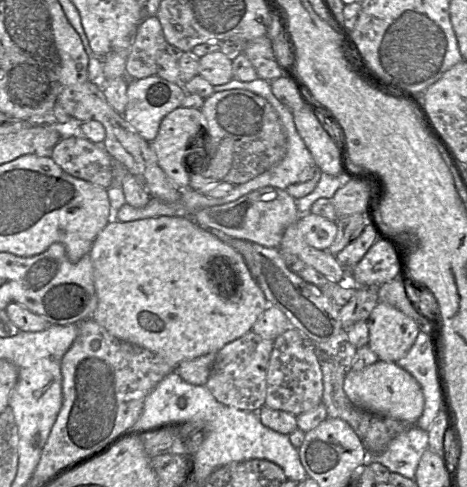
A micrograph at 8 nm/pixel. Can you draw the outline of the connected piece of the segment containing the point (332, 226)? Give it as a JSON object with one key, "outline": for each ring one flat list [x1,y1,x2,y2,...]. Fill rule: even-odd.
{"outline":[[316,214,301,215,297,221,304,241,311,247,327,251,337,235,337,222]]}

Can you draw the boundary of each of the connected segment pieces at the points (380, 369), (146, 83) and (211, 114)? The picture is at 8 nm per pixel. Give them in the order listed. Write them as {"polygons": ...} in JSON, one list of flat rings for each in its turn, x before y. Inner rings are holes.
{"polygons":[[[379,360,361,371,351,369,345,375,344,392,361,411,415,425,423,413,424,396,417,380,393,362]],[[157,75,139,80,129,80,124,119,144,140,150,143,156,138,164,117,181,107,186,95,182,84,171,83]],[[232,89,214,92,200,109,204,120,202,136,196,138,192,145,192,154,187,155,185,167,190,176,188,188,205,193,223,182,239,185,262,174,281,161,287,152,284,127,274,107,262,96,244,89]]]}

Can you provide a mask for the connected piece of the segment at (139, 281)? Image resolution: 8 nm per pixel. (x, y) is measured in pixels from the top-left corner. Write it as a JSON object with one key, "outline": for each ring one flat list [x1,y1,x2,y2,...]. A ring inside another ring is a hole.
{"outline":[[162,216,132,222,119,222,116,219,112,219,94,241,89,254,93,263,94,284,98,298,98,306,92,320,104,327,117,339,157,354,172,367,176,367,179,363,186,360,192,360,209,353,217,353,227,344,252,331,254,324,262,313,272,306,268,303,264,293,253,279,243,256,224,243,210,230,198,226,190,217]]}

